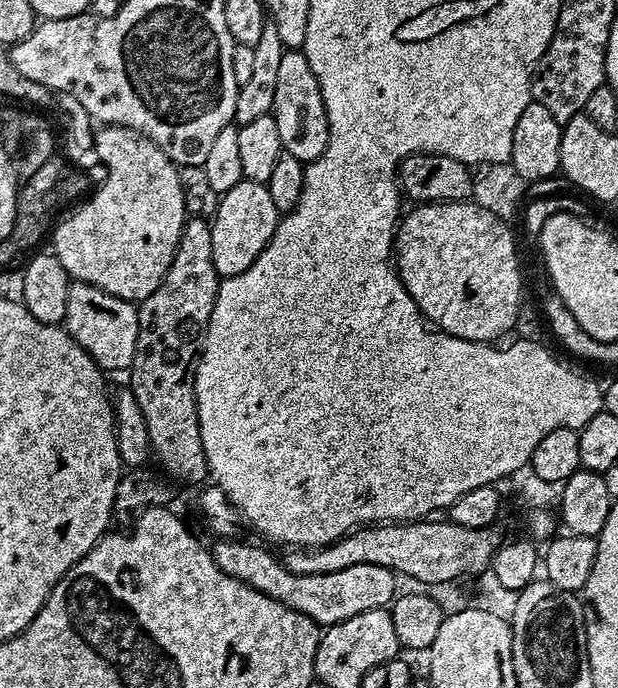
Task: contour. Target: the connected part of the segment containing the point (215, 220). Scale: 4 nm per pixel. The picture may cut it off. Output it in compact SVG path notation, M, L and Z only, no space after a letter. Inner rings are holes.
M242 179L220 196L219 206L211 219L214 268L222 278L237 276L248 269L258 254L269 244L280 221L280 211L274 206L267 185Z

